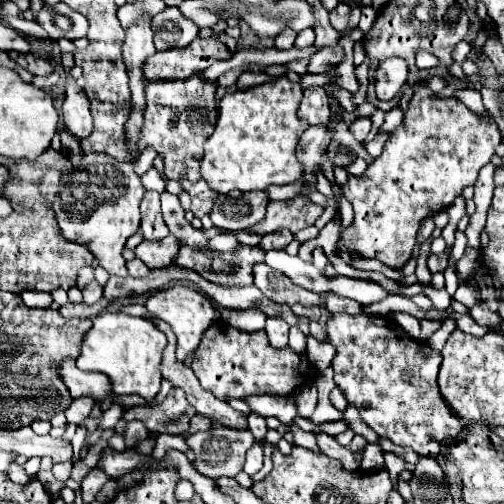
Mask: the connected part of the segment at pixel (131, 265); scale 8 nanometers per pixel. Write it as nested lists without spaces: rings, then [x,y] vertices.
[[[132,259],[132,261],[128,261],[126,267],[128,267],[128,273],[130,273],[132,277],[144,277],[144,275],[150,273],[150,269],[148,269],[140,259]]]

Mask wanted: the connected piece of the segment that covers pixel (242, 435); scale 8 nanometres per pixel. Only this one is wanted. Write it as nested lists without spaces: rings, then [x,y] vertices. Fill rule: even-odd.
[[[212,427],[210,431],[192,433],[186,439],[196,455],[194,467],[206,477],[236,477],[244,467],[244,455],[254,445],[248,431]]]

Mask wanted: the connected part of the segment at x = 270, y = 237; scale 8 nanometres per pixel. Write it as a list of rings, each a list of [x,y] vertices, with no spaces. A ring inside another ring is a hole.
[[[278,229],[274,233],[264,235],[262,241],[260,241],[260,247],[264,251],[268,251],[268,249],[284,249],[292,239],[294,239],[294,235],[288,229]]]

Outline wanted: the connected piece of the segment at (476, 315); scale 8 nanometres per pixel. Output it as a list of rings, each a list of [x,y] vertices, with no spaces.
[[[476,303],[474,307],[468,309],[468,315],[470,315],[478,325],[486,325],[486,327],[496,325],[496,327],[500,327],[500,315],[498,315],[498,313],[492,313],[486,303]]]

